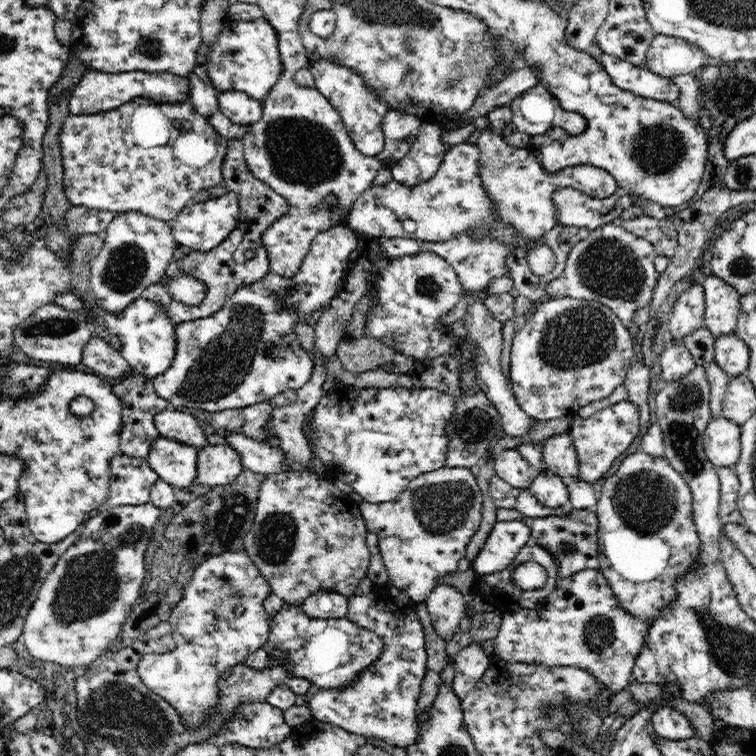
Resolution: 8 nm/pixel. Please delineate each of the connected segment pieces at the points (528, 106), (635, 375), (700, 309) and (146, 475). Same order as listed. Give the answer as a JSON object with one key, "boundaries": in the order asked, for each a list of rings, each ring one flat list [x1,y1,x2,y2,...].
{"boundaries":[[[535,85,518,95,509,108,512,112,511,125,531,136,544,134,554,127,558,100,544,86]],[[635,360,628,369,623,385,628,393,628,402,633,402,639,410,639,425,644,428,640,434,650,428,650,410,648,409,648,387,651,377,651,370,646,368,640,360]],[[692,285,685,290,671,310,669,339,683,340,694,330,705,326,705,294,703,285]],[[118,453,111,460,108,498,92,515,117,506,150,503,150,487,159,479,147,459]]]}

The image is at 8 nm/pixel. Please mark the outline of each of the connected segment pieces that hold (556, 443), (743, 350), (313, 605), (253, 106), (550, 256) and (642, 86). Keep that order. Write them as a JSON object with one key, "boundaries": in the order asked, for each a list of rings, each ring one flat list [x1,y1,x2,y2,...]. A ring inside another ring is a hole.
{"boundaries":[[[568,432,550,436,540,446,546,469,560,478,578,477,577,452]],[[736,334,722,335,714,341,713,361,730,379,746,374,749,365,749,346]],[[319,591,301,604,310,618,335,619,348,614,348,598,333,591]],[[237,90,218,91,219,110,237,125,253,125,262,119,263,102]],[[460,142,458,145,449,145,448,152,443,156,436,175,427,182,417,186,408,187,404,183,393,182,385,186,368,188,358,196,351,210,346,216,345,225,373,237,384,238,413,238,426,242,446,242,456,234,472,230,475,235,482,234,484,228,492,230,493,238,501,242,513,244,514,250,525,246,527,252,527,265,536,276,544,276,552,272,556,266,556,253,548,243,538,239,519,240,510,225,496,224,494,218,494,203,490,201,482,185,479,174,479,149,477,144],[414,220,415,232,404,231,402,222]],[[605,53,598,58,598,62,614,80,614,85,622,90,670,104,678,101,678,86,673,83,672,78,662,77,649,69,639,68,631,62]]]}

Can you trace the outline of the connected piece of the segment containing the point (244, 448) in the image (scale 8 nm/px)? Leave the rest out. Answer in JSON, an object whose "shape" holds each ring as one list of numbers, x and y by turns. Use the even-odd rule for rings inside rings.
{"shape":[[228,433,225,439,227,444,240,455,241,463,247,469,267,476,289,470,289,466,283,464,283,450,276,443,260,442,240,433]]}

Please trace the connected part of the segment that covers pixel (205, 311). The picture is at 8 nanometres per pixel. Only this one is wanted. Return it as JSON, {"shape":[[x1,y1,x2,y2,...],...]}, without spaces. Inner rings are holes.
{"shape":[[236,228,216,249,209,250,206,253,199,253,186,246,179,245,173,252,172,260,167,266,165,278,176,278,180,274,189,274,202,280,206,284,206,296,204,300,196,306,188,306,182,302,176,302,172,299,170,292,166,289,164,283,157,285,150,285,142,290,140,297,144,299,153,300,154,302,162,305,162,309,166,311,172,323,176,326,180,323,196,321,202,318,213,316,217,310,220,310,224,303,242,286,258,282,261,278,270,272,269,260,266,249,260,246,256,250,256,254,251,259,248,259,242,264,238,264,233,257,234,251,238,248,243,238,242,231]]}

